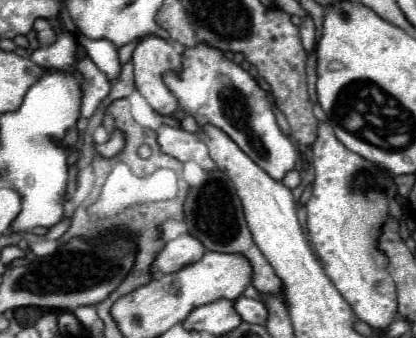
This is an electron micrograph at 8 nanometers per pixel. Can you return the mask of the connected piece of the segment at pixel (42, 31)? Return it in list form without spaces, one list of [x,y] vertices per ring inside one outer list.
[[[41,17],[35,19],[33,29],[37,31],[37,41],[39,41],[41,45],[53,45],[53,43],[57,41],[57,35],[55,35],[55,31],[53,31],[53,27],[49,25],[47,19],[41,19]]]

